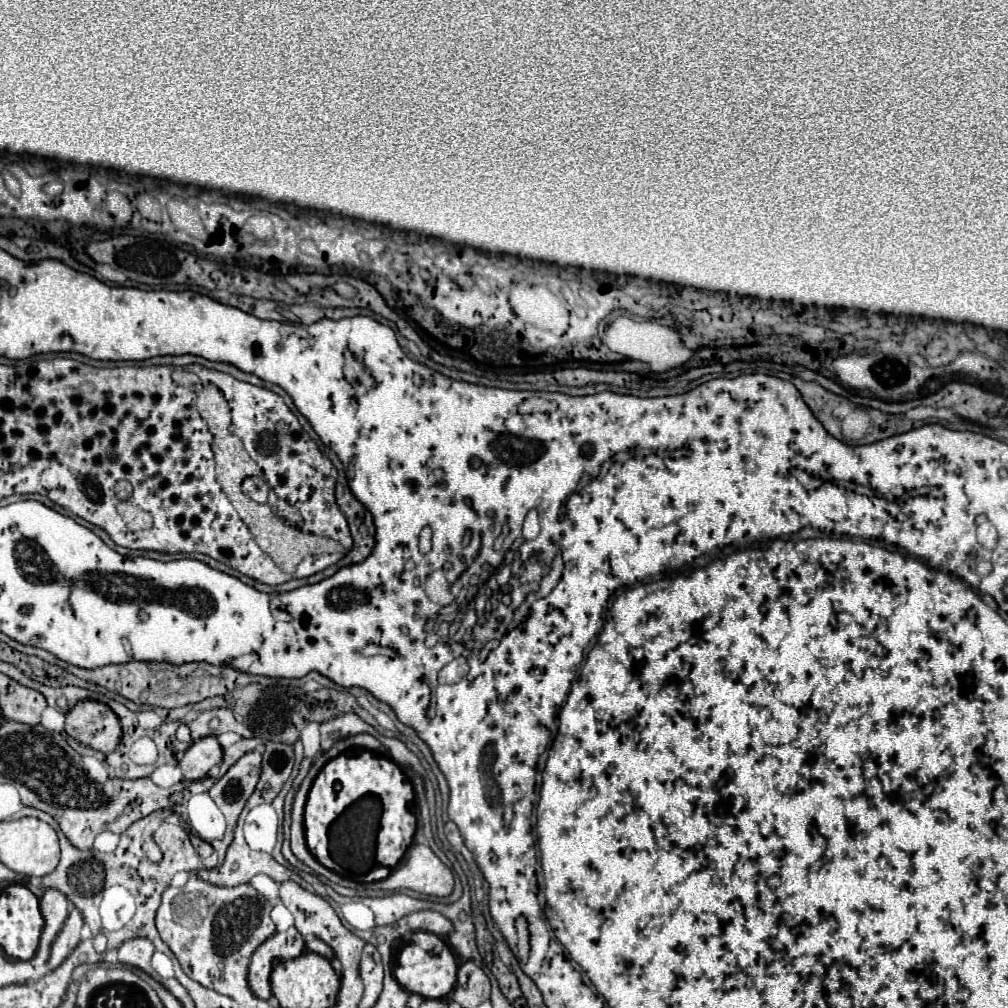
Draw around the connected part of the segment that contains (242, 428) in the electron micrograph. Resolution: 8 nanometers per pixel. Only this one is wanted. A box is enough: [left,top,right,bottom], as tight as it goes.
[191,365,353,551]

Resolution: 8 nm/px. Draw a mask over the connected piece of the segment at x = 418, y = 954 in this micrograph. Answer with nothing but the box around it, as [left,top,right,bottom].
[395,931,457,999]

